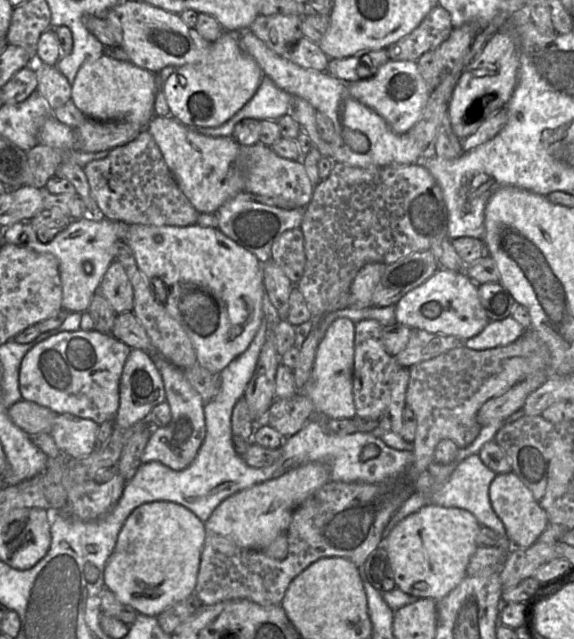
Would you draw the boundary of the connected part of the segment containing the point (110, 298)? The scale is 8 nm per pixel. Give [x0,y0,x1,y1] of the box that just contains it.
[98,261,133,314]

